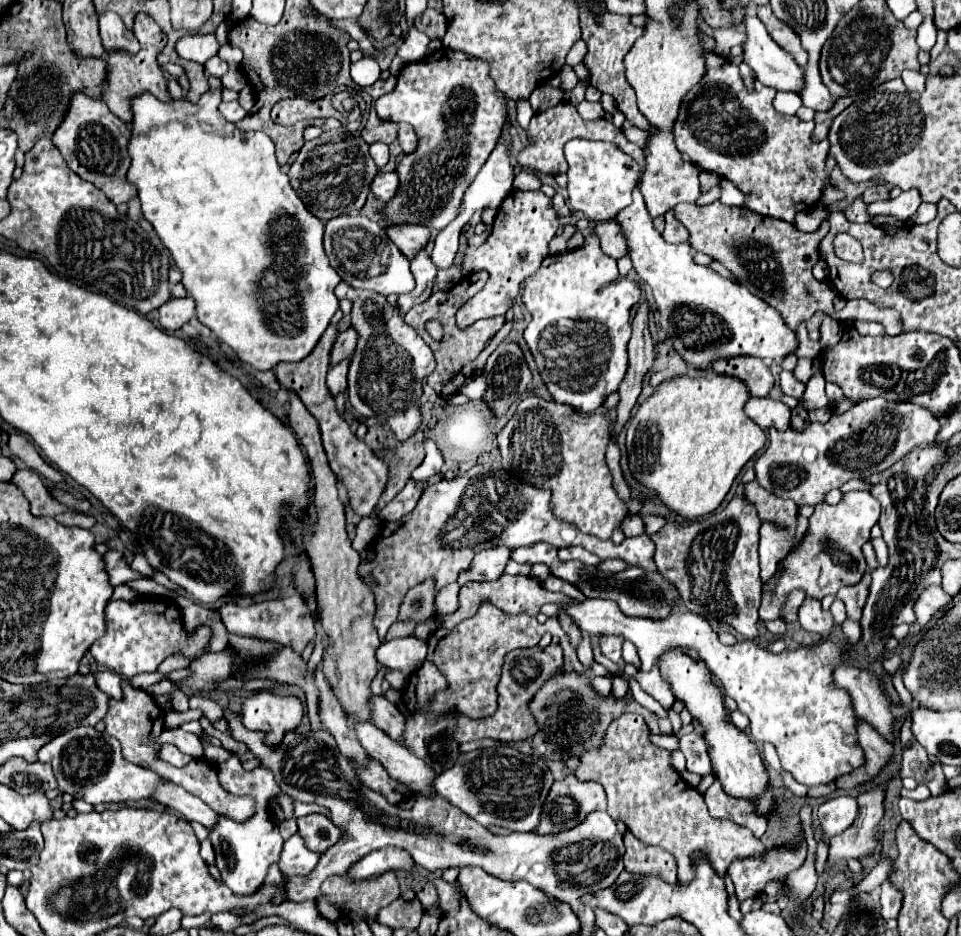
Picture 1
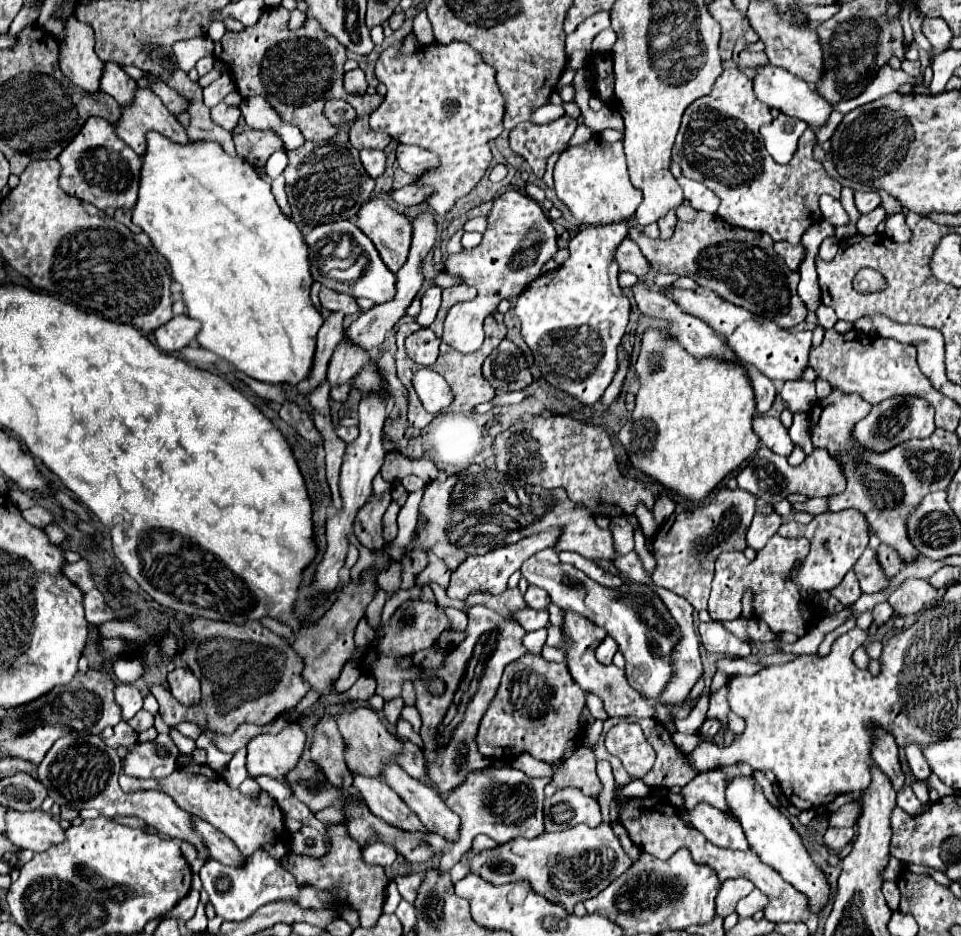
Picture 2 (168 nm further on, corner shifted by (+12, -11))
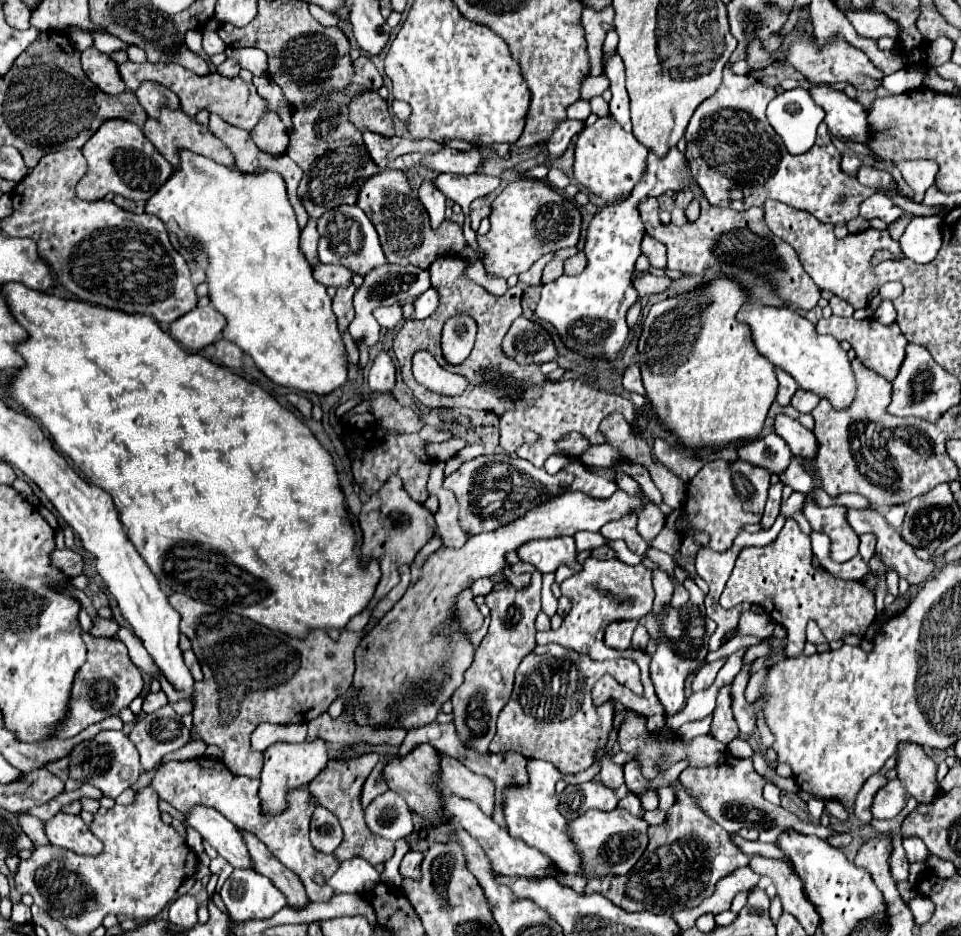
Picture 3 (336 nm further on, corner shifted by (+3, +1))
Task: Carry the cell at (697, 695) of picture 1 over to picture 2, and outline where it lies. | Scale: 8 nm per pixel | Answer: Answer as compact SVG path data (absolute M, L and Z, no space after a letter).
M752 777L730 779L726 785L726 801L728 801L730 813L740 821L740 825L746 833L746 839L750 843L750 849L754 853L758 853L766 865L776 869L784 881L788 881L800 893L804 893L808 897L808 901L812 901L812 909L816 909L816 913L820 913L822 907L826 905L826 901L830 899L830 887L828 887L822 871L812 863L800 835L792 829L788 817L770 805L770 801L764 797L764 791L760 787L756 787Z

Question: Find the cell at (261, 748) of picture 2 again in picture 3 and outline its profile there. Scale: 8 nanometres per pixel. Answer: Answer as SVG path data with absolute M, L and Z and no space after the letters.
M315 739L313 743L275 743L265 749L265 765L261 773L261 809L265 815L281 815L287 809L287 793L289 789L307 787L329 763L325 741Z

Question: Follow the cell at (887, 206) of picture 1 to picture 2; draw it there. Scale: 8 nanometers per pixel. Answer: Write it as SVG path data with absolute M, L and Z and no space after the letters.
M892 213L892 215L888 215L886 221L884 221L884 225L886 225L884 233L886 233L888 237L892 237L894 241L908 241L910 233L908 233L908 225L906 225L902 213Z

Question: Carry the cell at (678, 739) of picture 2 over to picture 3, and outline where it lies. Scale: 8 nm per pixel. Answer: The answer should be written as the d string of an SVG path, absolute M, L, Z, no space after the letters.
M731 683L721 687L717 693L717 707L713 711L711 733L725 745L729 745L735 737L739 737L739 727L731 711Z

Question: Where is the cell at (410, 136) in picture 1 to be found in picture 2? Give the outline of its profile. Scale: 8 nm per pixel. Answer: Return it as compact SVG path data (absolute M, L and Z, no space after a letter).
M400 143L396 147L396 161L400 169L404 169L410 175L420 175L430 167L436 167L436 155L428 153L416 145L404 145Z

